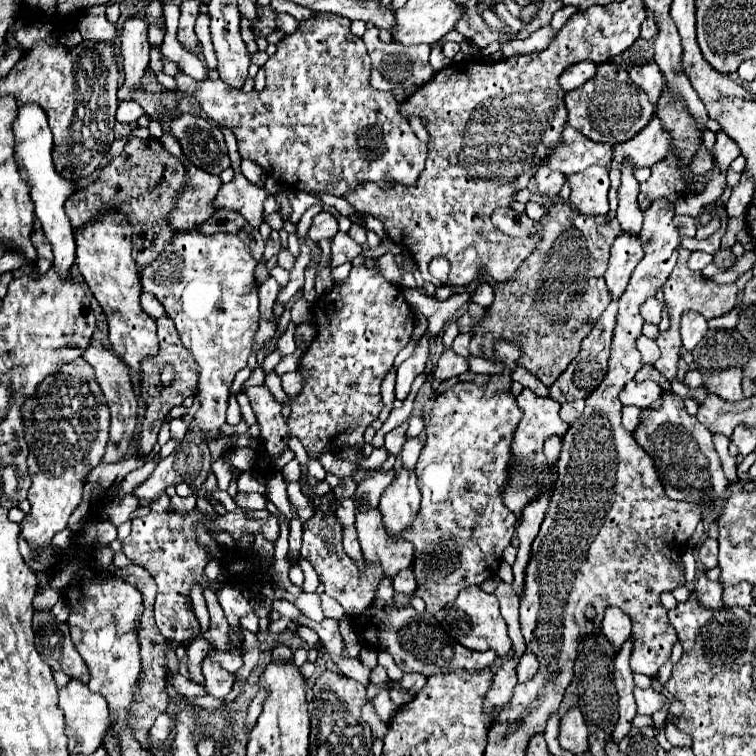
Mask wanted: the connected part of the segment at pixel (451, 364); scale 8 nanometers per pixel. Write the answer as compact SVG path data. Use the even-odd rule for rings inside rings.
M452 348L444 349L440 359L438 359L438 367L434 369L434 377L440 379L450 379L450 377L458 377L460 373L468 371L467 359L458 357Z

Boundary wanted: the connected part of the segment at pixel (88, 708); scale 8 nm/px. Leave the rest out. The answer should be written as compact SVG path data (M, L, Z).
M70 679L66 687L58 689L58 707L64 711L66 719L66 737L70 753L94 753L102 745L102 737L108 729L108 705L106 699L98 693L92 693L88 685Z

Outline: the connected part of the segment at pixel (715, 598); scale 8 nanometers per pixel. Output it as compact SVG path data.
M706 575L696 579L694 593L696 593L696 599L702 603L702 607L708 607L712 611L720 611L720 607L724 607L722 587L718 587L718 581L708 581Z

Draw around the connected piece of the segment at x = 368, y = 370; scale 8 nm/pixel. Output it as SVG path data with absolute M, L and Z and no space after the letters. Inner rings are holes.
M366 265L352 267L348 279L322 295L312 311L316 337L298 367L306 383L300 395L290 397L290 419L282 417L282 407L274 401L266 385L244 389L260 423L260 437L264 439L264 453L270 465L282 453L288 435L298 437L312 459L320 453L336 455L340 449L360 445L364 431L384 407L380 397L382 377L394 365L396 355L408 345L414 329L414 313L402 289Z

